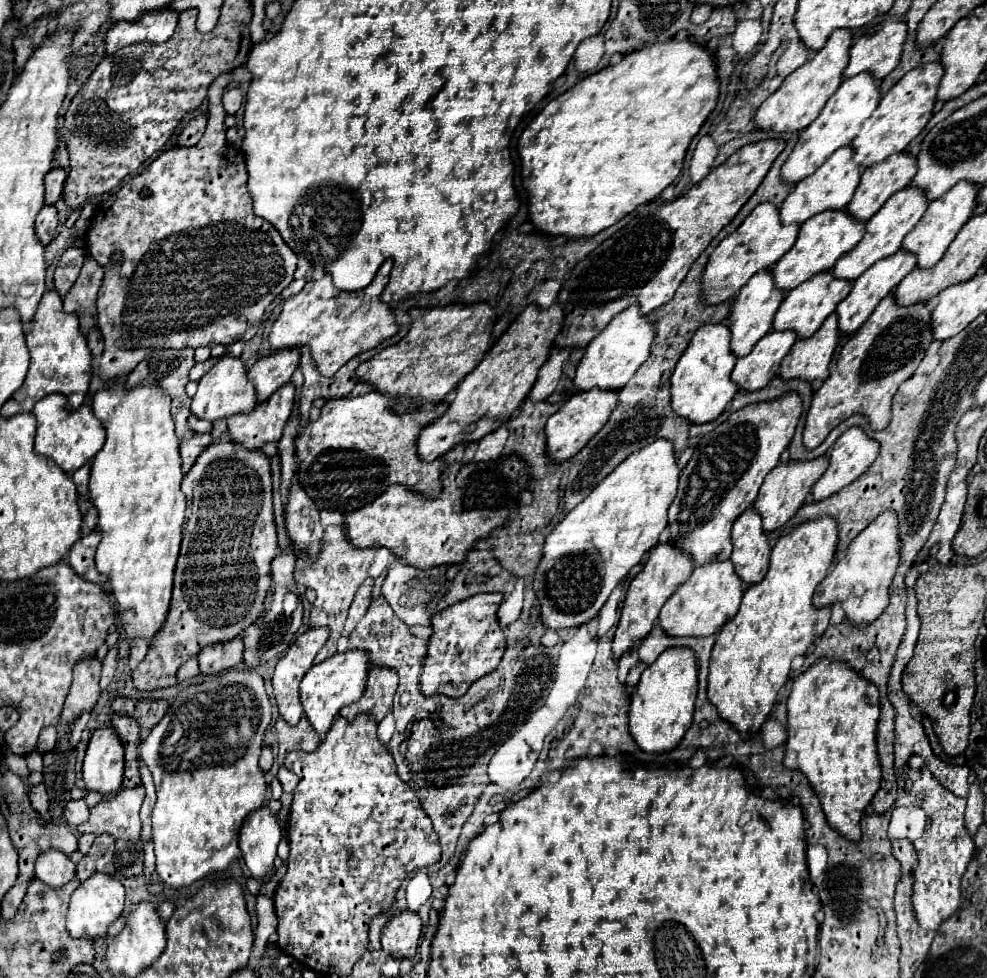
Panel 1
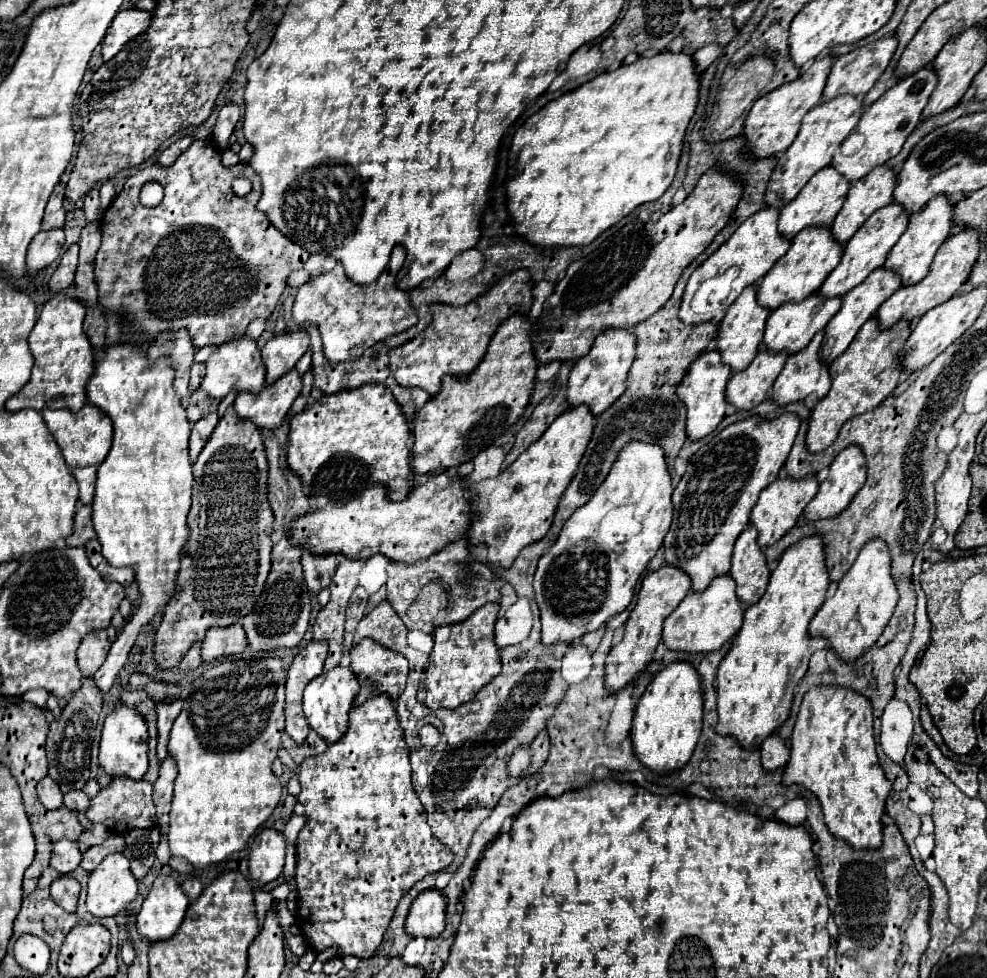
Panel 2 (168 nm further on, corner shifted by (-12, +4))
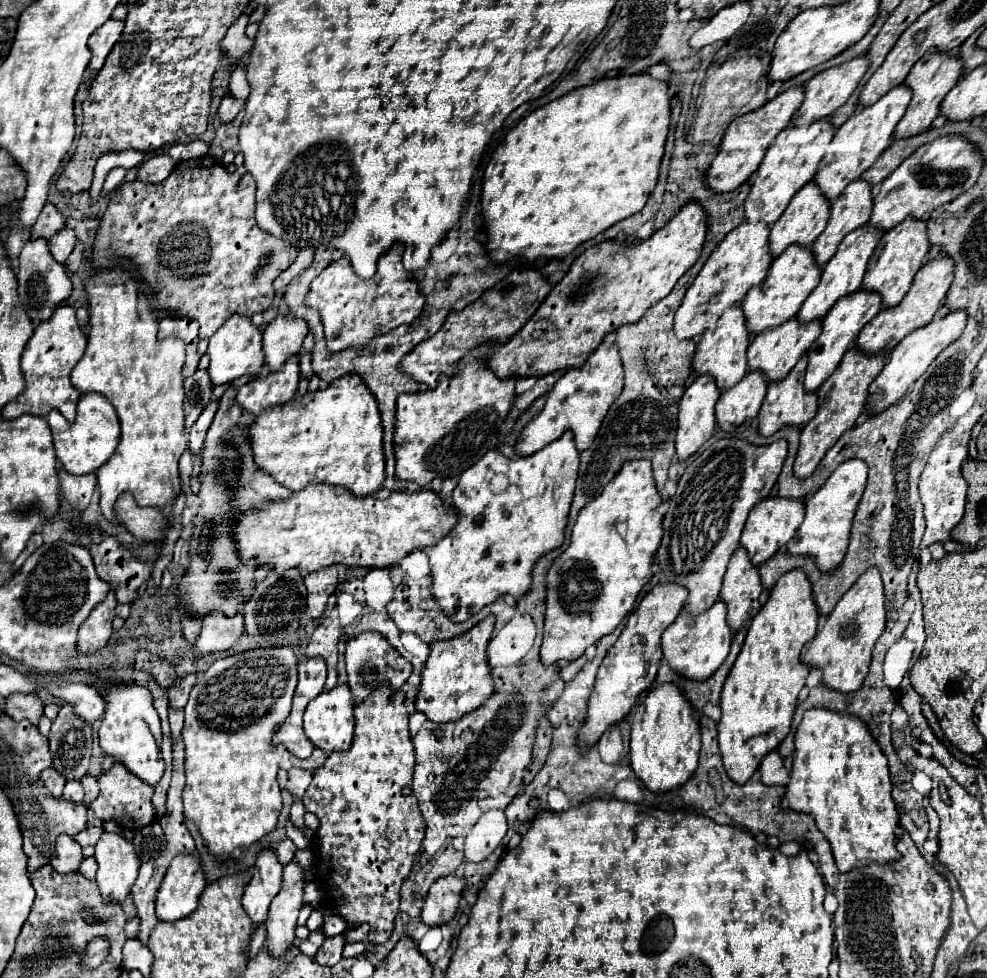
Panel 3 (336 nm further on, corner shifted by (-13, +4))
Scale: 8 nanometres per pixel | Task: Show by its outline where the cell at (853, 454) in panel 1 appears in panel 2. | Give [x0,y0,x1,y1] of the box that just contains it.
[804,446,866,522]

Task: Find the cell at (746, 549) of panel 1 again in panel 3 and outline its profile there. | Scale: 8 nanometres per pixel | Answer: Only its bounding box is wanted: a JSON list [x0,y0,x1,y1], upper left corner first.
[721,546,761,630]

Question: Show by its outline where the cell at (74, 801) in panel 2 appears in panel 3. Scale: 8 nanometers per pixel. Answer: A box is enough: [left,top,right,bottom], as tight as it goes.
[63,782,83,802]

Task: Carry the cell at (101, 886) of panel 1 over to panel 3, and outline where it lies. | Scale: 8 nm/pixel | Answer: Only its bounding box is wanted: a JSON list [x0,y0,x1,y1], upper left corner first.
[95,832,139,902]

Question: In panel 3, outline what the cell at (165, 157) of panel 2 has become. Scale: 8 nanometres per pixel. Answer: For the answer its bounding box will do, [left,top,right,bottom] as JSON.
[137,154,175,184]

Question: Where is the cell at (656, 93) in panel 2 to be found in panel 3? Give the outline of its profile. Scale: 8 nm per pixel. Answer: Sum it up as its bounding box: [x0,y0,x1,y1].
[481,72,671,264]

